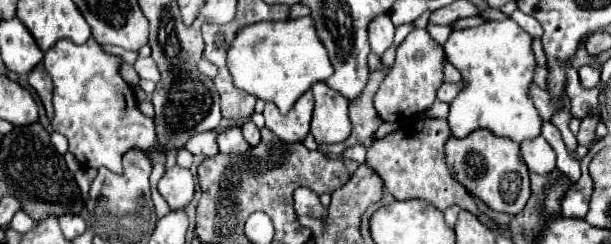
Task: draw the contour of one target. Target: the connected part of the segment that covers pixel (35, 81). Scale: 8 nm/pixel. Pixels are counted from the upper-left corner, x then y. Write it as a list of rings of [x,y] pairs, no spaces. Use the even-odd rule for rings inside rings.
[[[38,64],[38,68],[34,68],[34,72],[30,72],[28,84],[38,92],[40,100],[42,100],[42,104],[46,108],[46,114],[52,120],[52,116],[54,116],[54,112],[52,112],[52,80],[46,74],[42,64]]]

